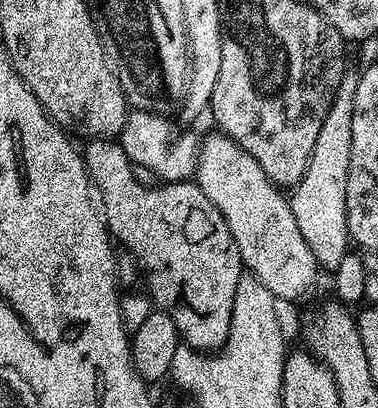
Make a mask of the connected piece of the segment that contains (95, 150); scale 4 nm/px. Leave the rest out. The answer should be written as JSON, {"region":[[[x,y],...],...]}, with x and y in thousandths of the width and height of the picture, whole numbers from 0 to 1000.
{"region":[[[251,338],[233,353],[241,355],[217,365],[214,380],[243,453],[257,463],[257,490],[267,502],[267,527],[283,566],[357,625],[357,637],[389,684],[384,706],[407,752],[458,779],[458,799],[468,799],[481,841],[545,865],[587,853],[606,828],[616,740],[648,674],[643,635],[627,613],[627,593],[616,593],[616,574],[606,574],[595,534],[574,505],[542,485],[524,449],[489,439],[434,449],[426,456],[431,461],[386,461],[357,434],[360,414],[315,348],[294,338]]]}

